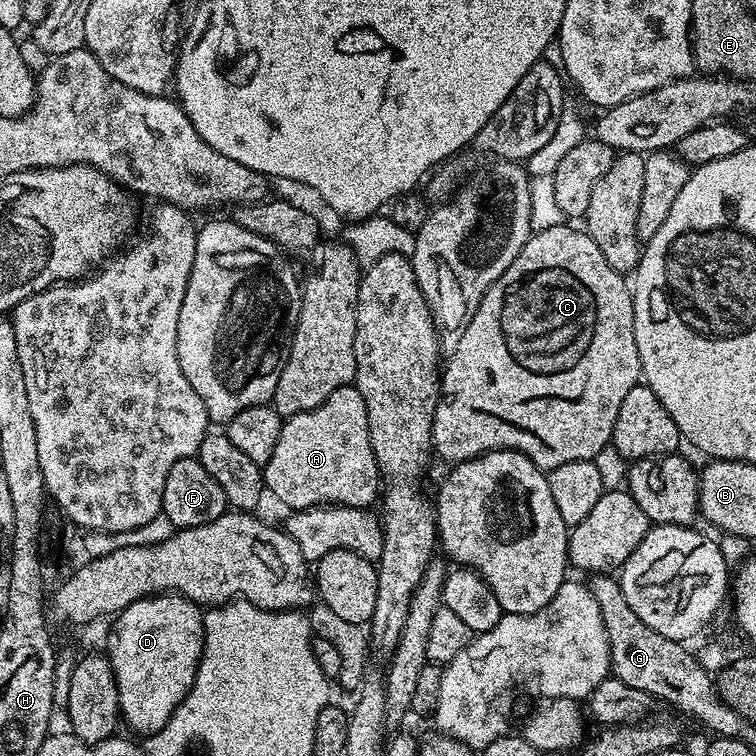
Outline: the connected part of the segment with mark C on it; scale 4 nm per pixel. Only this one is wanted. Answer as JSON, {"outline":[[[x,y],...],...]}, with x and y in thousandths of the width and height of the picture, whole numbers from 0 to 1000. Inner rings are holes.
{"outline":[[[747,294],[741,298],[729,299],[726,303],[705,306],[697,320],[690,325],[690,331],[685,336],[685,341],[680,341],[680,347],[675,347],[675,352],[665,362],[646,380],[643,389],[635,396],[635,403],[630,407],[627,421],[622,421],[622,431],[616,431],[616,437],[611,442],[611,447],[606,447],[606,458],[597,462],[594,474],[585,487],[582,500],[582,529],[577,534],[574,542],[574,553],[571,554],[571,591],[578,604],[583,603],[587,608],[594,608],[594,615],[602,616],[612,612],[614,608],[626,608],[630,603],[639,602],[640,598],[659,598],[665,593],[673,593],[681,598],[694,598],[701,606],[701,611],[710,614],[713,619],[729,622],[738,616],[745,616],[747,611],[765,611],[766,608],[786,608],[798,591],[808,589],[810,570],[812,569],[812,558],[817,558],[817,542],[823,538],[823,530],[828,526],[828,521],[833,521],[833,516],[839,516],[841,508],[848,507],[849,493],[847,489],[847,475],[844,474],[844,452],[839,452],[839,405],[836,403],[836,382],[832,372],[817,358],[812,357],[812,352],[807,352],[807,347],[802,347],[802,340],[796,337],[796,331],[791,331],[786,315],[778,312],[776,306],[755,302],[755,295]]]}

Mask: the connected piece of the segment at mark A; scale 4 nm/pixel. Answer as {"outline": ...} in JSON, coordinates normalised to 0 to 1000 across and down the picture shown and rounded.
{"outline":[[[470,511],[448,513],[409,545],[376,556],[357,611],[347,615],[349,643],[381,675],[456,667],[487,672],[505,651],[503,618],[489,590],[484,532]]]}

